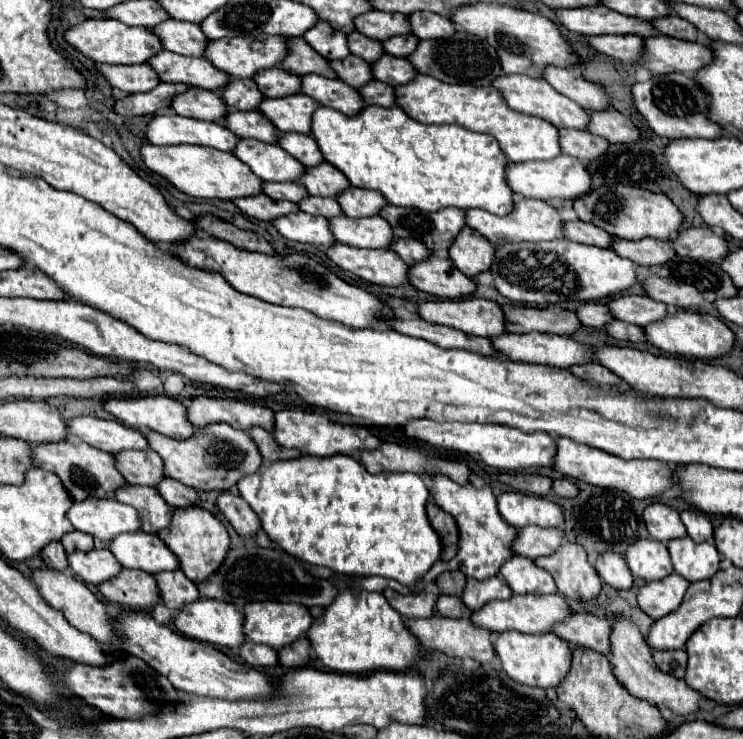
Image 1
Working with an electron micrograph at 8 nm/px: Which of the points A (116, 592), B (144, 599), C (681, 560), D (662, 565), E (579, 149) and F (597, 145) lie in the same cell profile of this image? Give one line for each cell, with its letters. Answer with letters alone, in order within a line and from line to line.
A B
C
D
E F

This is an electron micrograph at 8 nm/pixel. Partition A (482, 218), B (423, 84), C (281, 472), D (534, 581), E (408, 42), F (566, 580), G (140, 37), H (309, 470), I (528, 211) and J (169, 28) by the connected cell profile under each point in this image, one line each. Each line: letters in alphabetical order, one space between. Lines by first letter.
A I
B
C H
D
E
F
G
J

